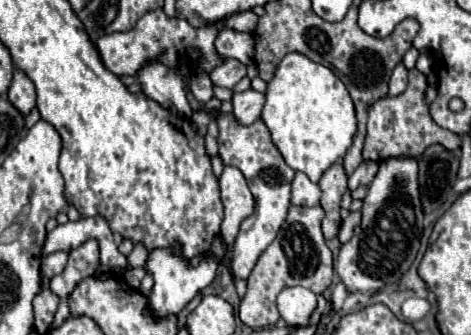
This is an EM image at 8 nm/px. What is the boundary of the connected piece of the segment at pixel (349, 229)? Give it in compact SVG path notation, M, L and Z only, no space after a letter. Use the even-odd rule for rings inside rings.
M358 210L358 212L352 212L352 214L342 222L342 228L340 228L340 234L338 234L338 238L340 238L342 244L346 244L346 242L352 238L354 228L360 224L360 218L362 218L362 212Z

